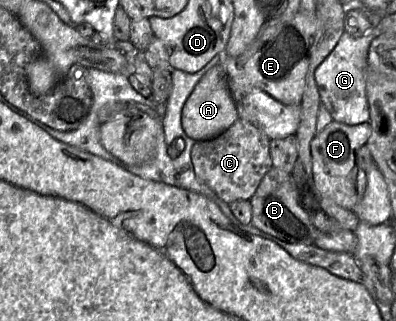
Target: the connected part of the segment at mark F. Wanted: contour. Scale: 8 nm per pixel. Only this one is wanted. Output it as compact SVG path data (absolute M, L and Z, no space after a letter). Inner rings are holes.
M333 121L310 144L312 173L315 187L336 205L352 211L361 201L366 191L367 177L365 170L357 163L358 149L367 144L371 135L369 123L347 125Z

